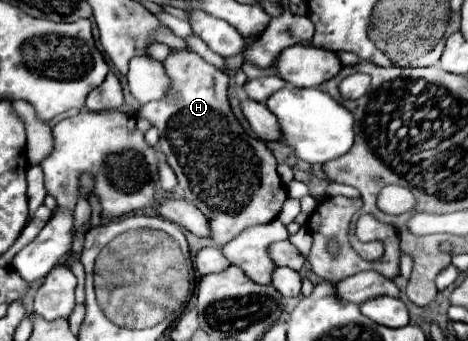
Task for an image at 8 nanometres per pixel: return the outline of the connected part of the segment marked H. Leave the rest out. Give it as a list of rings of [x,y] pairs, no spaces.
[[[170,49],[170,55],[162,61],[170,85],[168,93],[160,101],[150,101],[138,111],[138,119],[150,121],[152,127],[160,131],[160,147],[166,155],[168,165],[178,177],[178,185],[184,191],[184,199],[194,203],[206,217],[212,229],[212,241],[220,249],[230,239],[234,239],[242,229],[250,225],[262,225],[276,219],[284,201],[286,187],[276,173],[276,159],[264,141],[244,133],[238,119],[230,111],[228,103],[228,75],[214,65],[206,63],[200,55],[192,51]]]

